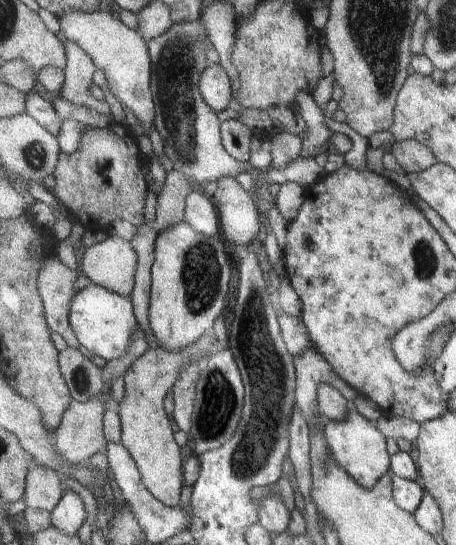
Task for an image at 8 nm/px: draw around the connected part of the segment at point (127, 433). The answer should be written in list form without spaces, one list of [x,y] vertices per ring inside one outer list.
[[[210,333],[183,352],[167,352],[159,346],[153,346],[144,356],[133,362],[133,366],[124,376],[125,398],[119,404],[123,424],[122,444],[133,456],[147,490],[157,500],[172,508],[183,505],[181,503],[181,490],[185,486],[184,464],[181,462],[183,450],[173,438],[173,426],[165,412],[163,400],[179,382],[187,366],[195,360],[204,363],[211,354],[217,351],[216,344],[215,337]]]

